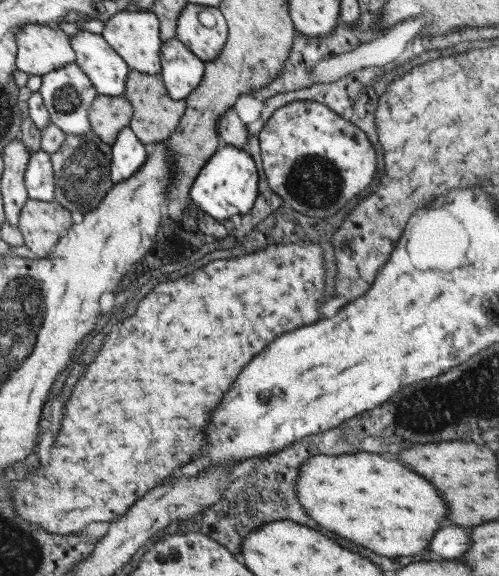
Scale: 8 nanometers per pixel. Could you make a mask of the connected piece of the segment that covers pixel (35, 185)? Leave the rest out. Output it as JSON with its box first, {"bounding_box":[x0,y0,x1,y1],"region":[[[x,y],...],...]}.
{"bounding_box":[24,150,55,202],"region":[[[39,150],[30,154],[24,178],[31,199],[43,202],[55,201],[55,172],[50,153]]]}

